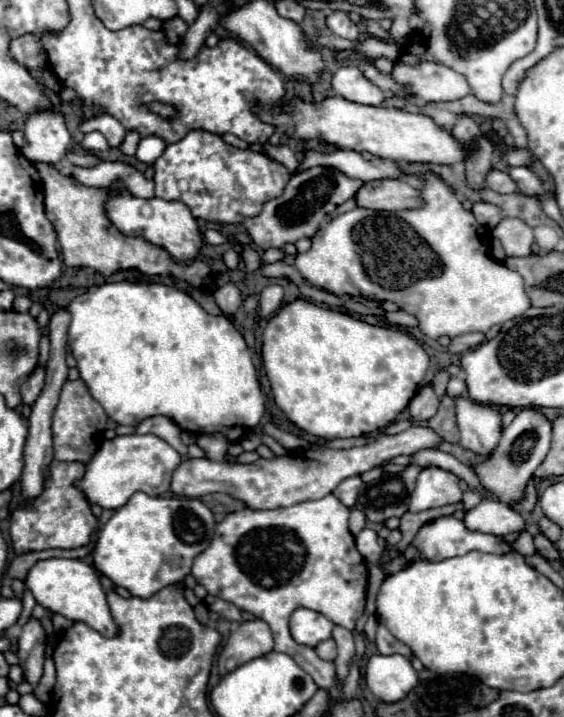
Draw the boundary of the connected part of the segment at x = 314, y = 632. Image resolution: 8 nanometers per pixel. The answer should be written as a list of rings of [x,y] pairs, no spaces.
[[[297,609],[289,619],[291,637],[307,647],[315,647],[319,641],[329,639],[333,627],[335,625],[325,615],[311,609]]]

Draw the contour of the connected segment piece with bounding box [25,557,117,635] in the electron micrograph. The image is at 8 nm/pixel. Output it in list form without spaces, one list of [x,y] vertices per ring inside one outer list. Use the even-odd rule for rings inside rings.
[[[57,557],[37,561],[27,573],[25,587],[33,593],[35,601],[43,605],[47,611],[59,613],[71,621],[83,621],[95,631],[101,631],[103,635],[117,633],[117,625],[113,623],[109,605],[105,599],[105,589],[101,587],[99,575],[91,565],[79,559],[57,559]]]

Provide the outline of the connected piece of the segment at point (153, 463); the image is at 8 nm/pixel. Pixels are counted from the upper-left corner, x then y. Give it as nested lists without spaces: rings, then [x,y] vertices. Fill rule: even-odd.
[[[125,435],[125,437],[115,437],[115,439],[105,439],[103,445],[97,449],[95,457],[85,465],[85,473],[81,479],[75,481],[75,487],[85,495],[85,499],[91,505],[99,505],[101,509],[119,509],[127,503],[127,499],[135,491],[143,491],[147,495],[163,495],[169,491],[171,483],[171,473],[173,469],[181,463],[181,455],[163,439],[157,439],[157,435]]]

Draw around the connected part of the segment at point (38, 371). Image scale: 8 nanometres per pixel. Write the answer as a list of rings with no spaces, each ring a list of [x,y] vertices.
[[[37,365],[37,367],[33,369],[33,373],[29,375],[29,379],[21,385],[21,397],[23,397],[23,403],[31,405],[31,403],[37,399],[37,395],[41,393],[43,383],[45,383],[45,369],[43,369],[41,365]]]

